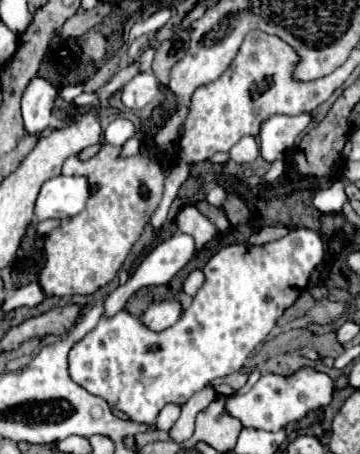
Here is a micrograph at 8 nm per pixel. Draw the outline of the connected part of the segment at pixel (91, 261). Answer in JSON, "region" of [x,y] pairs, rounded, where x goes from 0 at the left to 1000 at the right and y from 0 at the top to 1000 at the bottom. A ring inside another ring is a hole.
{"region":[[[286,322],[269,344],[231,357],[219,348],[186,348],[175,361],[175,388],[242,388],[247,405],[269,405],[269,423],[247,432],[242,458],[153,502],[125,529],[131,581],[108,604],[108,626],[125,648],[225,648],[253,652],[292,626],[303,626],[375,529],[392,520],[414,476],[431,467],[458,383],[442,361],[408,344],[331,348],[331,326]],[[392,410],[414,423],[392,427]]]}

